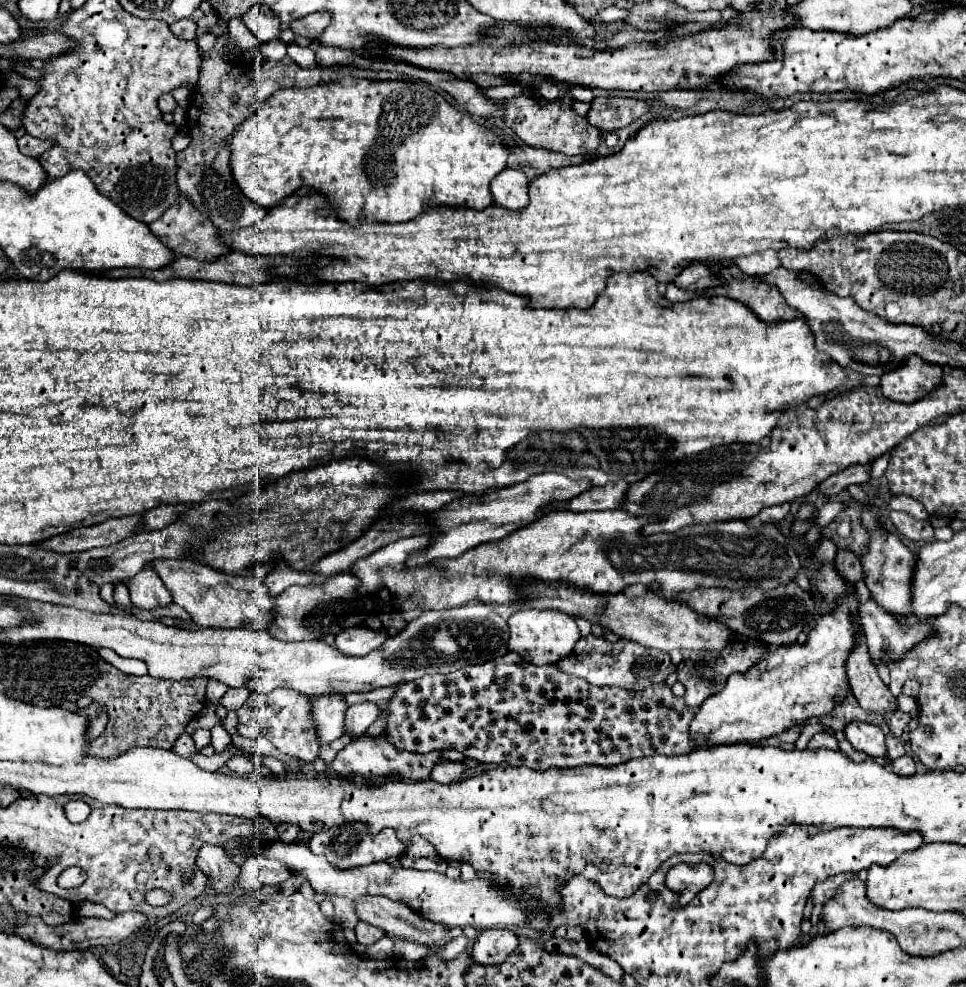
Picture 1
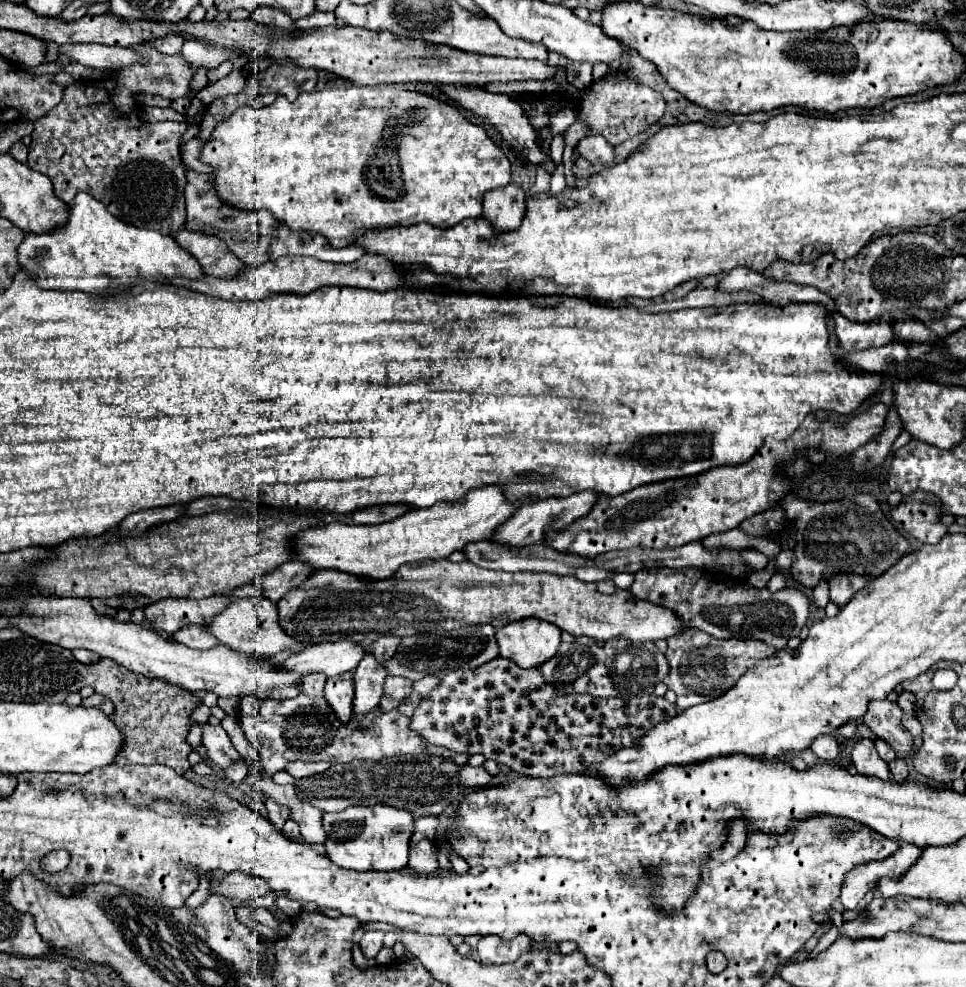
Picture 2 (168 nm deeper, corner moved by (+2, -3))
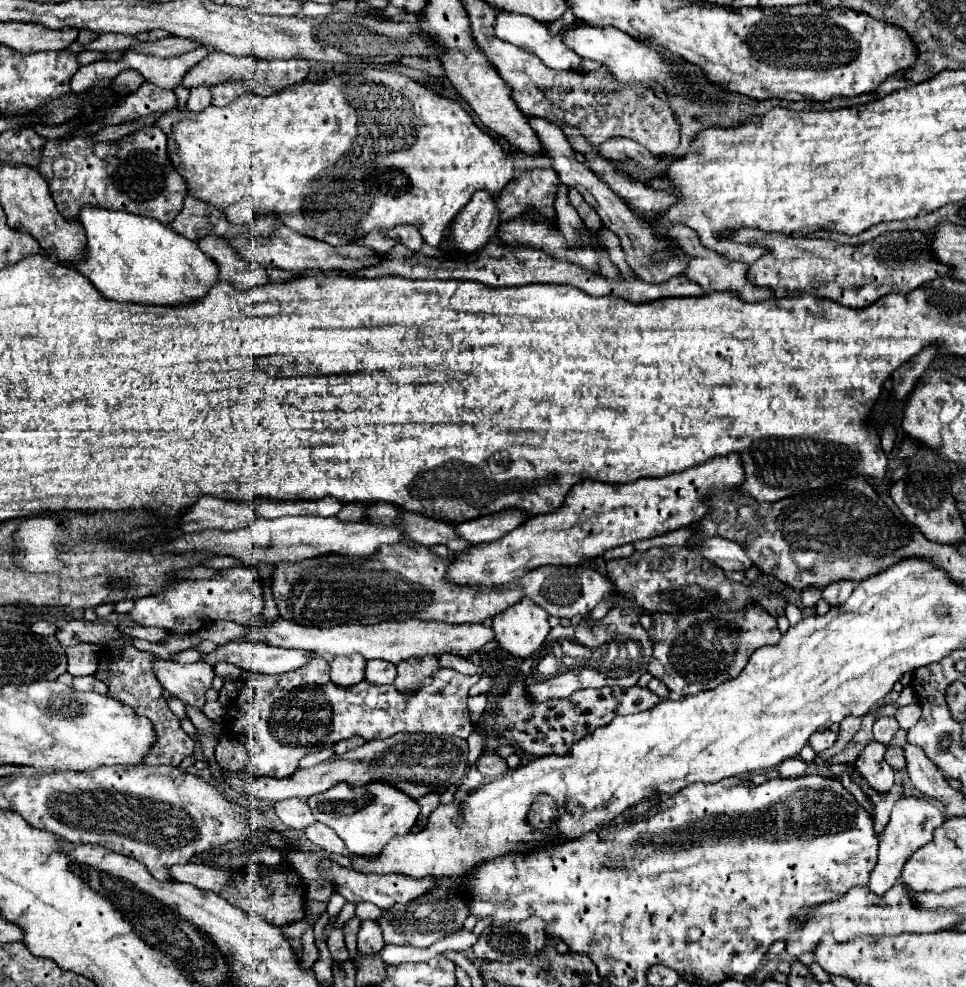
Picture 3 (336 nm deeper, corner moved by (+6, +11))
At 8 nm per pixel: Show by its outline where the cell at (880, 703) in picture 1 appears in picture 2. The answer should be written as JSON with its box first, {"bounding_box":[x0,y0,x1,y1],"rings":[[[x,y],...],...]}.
{"bounding_box":[865,700,917,762],"rings":[[[875,700],[869,704],[865,714],[865,724],[877,734],[877,738],[889,742],[895,750],[895,758],[905,762],[913,760],[917,748],[913,746],[913,736],[901,726],[901,710],[889,700]]]}

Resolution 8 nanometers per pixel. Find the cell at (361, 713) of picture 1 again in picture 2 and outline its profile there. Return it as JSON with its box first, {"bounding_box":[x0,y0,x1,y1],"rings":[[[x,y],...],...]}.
{"bounding_box":[355,654,389,712],"rings":[[[371,654],[363,656],[355,670],[355,712],[369,712],[379,704],[387,676],[389,672],[383,666],[377,666],[377,660]]]}

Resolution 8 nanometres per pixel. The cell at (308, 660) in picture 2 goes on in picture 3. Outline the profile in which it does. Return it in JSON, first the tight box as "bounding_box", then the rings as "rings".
{"bounding_box":[203,642,309,674],"rings":[[[227,642],[215,652],[205,654],[203,660],[209,664],[225,660],[251,672],[283,674],[305,666],[309,662],[309,654],[309,650],[277,648],[265,642]]]}

